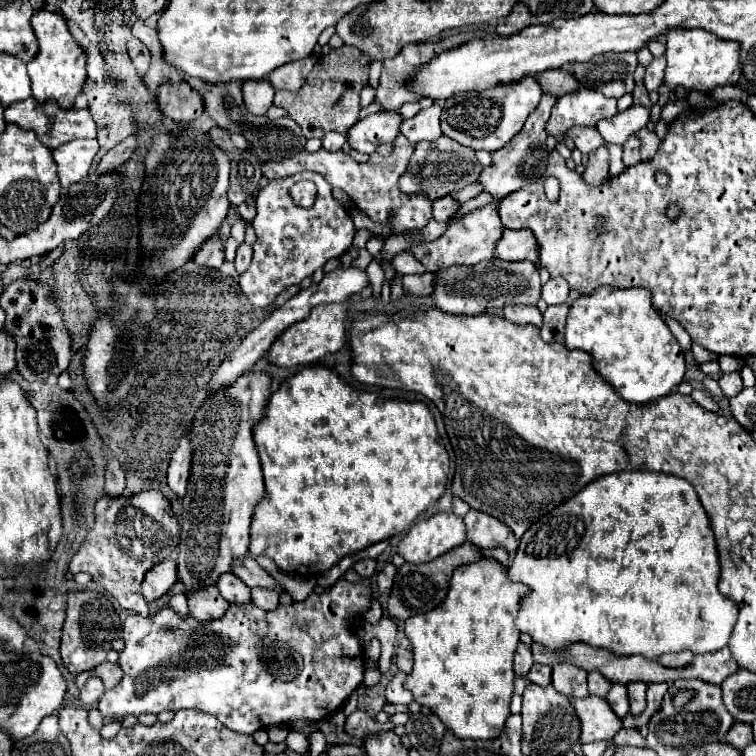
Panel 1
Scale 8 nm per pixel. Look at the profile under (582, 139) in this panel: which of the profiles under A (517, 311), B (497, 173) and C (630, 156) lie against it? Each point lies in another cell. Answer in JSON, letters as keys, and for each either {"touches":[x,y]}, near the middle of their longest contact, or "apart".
{"A":"apart","B":"apart","C":"apart"}

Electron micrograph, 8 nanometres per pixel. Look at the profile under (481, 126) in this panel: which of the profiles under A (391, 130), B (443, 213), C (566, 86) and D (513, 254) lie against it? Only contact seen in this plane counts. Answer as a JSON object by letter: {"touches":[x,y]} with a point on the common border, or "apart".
{"A":"apart","B":"apart","C":{"touches":[539,83]},"D":"apart"}

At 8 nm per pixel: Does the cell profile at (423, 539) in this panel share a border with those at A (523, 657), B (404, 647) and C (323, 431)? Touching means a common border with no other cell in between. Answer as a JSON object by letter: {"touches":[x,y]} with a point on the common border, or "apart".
{"A":"apart","B":"apart","C":{"touches":[409,528]}}

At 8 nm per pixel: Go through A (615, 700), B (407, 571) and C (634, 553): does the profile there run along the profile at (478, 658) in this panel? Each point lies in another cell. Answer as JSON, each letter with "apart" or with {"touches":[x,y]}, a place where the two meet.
{"A":"apart","B":{"touches":[447,589]},"C":{"touches":[523,597]}}

